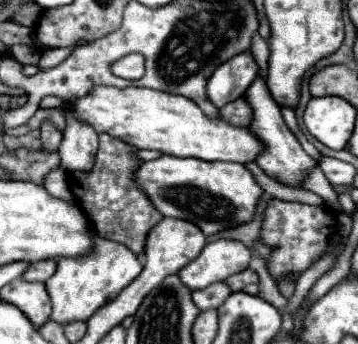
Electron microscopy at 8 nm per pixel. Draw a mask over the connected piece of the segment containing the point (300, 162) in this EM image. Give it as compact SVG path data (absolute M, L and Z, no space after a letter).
M258 71L258 77L254 79L254 83L246 89L244 99L248 101L250 109L252 109L252 121L248 125L248 131L262 143L262 153L258 155L258 165L266 171L266 175L274 177L276 181L288 185L288 187L298 187L300 181L304 179L306 171L310 167L316 165L316 161L302 149L302 145L298 143L298 139L292 135L292 131L286 127L280 107L276 105L276 101L272 99L266 81L262 79L262 73Z

